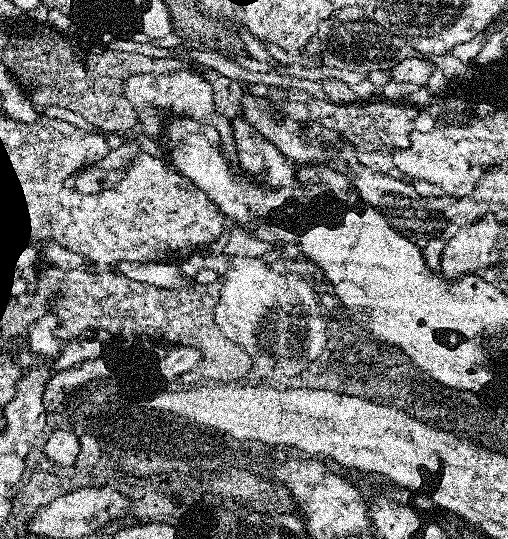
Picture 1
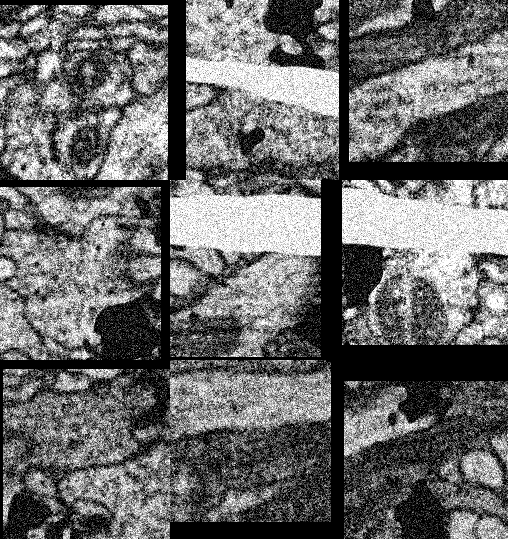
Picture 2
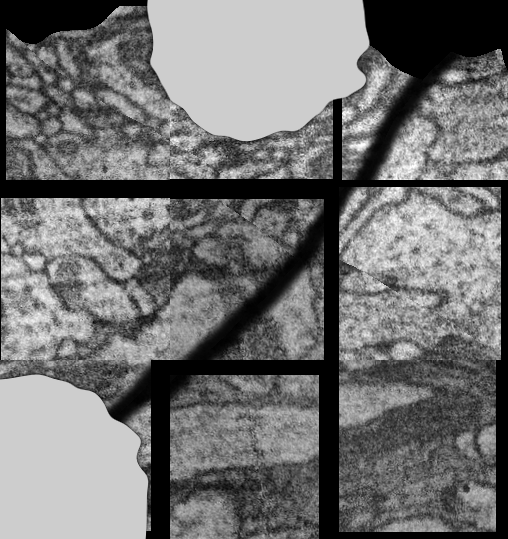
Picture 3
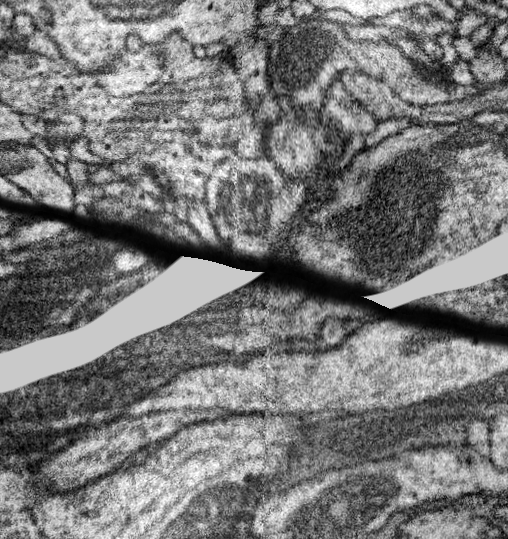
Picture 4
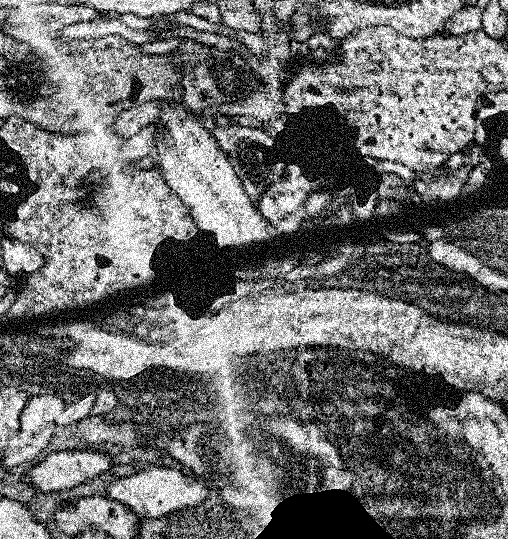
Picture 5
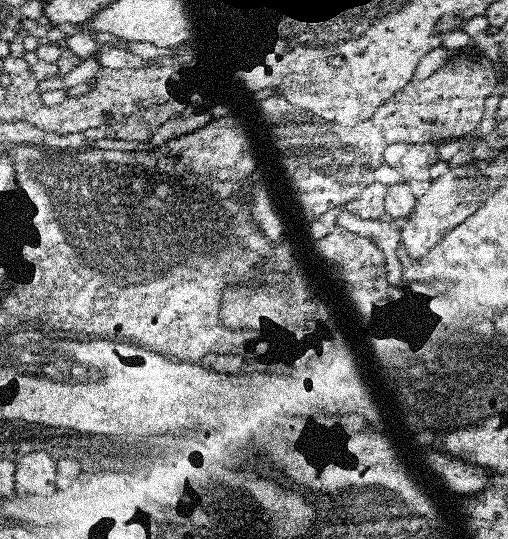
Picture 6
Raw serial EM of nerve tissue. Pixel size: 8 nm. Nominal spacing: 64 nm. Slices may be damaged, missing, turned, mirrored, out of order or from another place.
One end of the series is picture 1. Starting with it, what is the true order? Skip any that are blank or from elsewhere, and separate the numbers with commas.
1, 3, 2, 5, 4, 6

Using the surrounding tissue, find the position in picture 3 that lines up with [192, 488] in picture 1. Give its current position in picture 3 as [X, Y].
[360, 489]

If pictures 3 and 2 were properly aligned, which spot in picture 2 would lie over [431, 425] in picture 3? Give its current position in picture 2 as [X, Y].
[409, 455]

